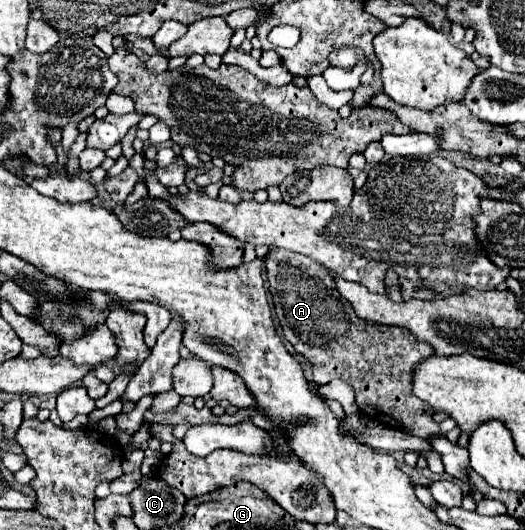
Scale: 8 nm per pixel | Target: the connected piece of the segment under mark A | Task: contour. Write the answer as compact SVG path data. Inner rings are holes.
M274 249L266 257L266 277L284 337L312 365L312 381L318 387L332 379L344 379L354 387L362 415L426 441L442 435L440 425L432 419L434 409L412 393L414 365L434 355L432 345L418 341L414 333L398 325L362 321L334 289L328 269L310 257Z

